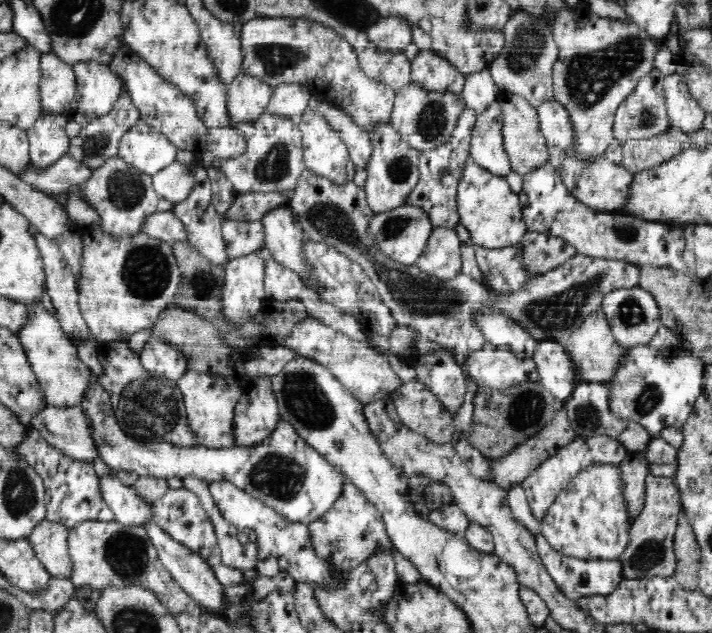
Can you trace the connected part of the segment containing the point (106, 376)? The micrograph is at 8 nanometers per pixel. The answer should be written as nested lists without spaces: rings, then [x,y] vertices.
[[[128,339],[120,342],[98,343],[97,354],[102,372],[97,376],[102,388],[109,392],[114,415],[126,435],[139,442],[167,442],[175,447],[196,447],[199,442],[189,427],[186,407],[177,381],[153,377],[140,363],[140,354],[128,347]]]

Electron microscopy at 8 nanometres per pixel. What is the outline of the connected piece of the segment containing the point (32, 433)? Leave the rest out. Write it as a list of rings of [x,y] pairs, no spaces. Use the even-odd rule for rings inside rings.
[[[26,424],[25,439],[17,446],[16,451],[22,455],[34,471],[42,477],[45,486],[45,519],[62,523],[66,528],[85,520],[114,521],[114,513],[103,499],[98,475],[92,463],[76,460],[66,456],[64,451],[52,446],[40,432]]]

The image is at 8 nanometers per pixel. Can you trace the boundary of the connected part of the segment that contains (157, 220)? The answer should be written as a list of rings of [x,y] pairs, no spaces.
[[[171,211],[151,215],[145,220],[144,232],[167,243],[189,240],[188,229]]]

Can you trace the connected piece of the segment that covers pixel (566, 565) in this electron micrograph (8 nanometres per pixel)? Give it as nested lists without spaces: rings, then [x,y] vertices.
[[[541,531],[535,534],[537,550],[541,557],[542,565],[548,570],[550,577],[556,582],[558,589],[569,597],[571,600],[579,600],[584,596],[601,595],[606,597],[616,590],[617,586],[623,580],[621,565],[619,560],[581,560],[563,556],[562,553],[553,550],[550,543],[546,541],[546,537]]]

